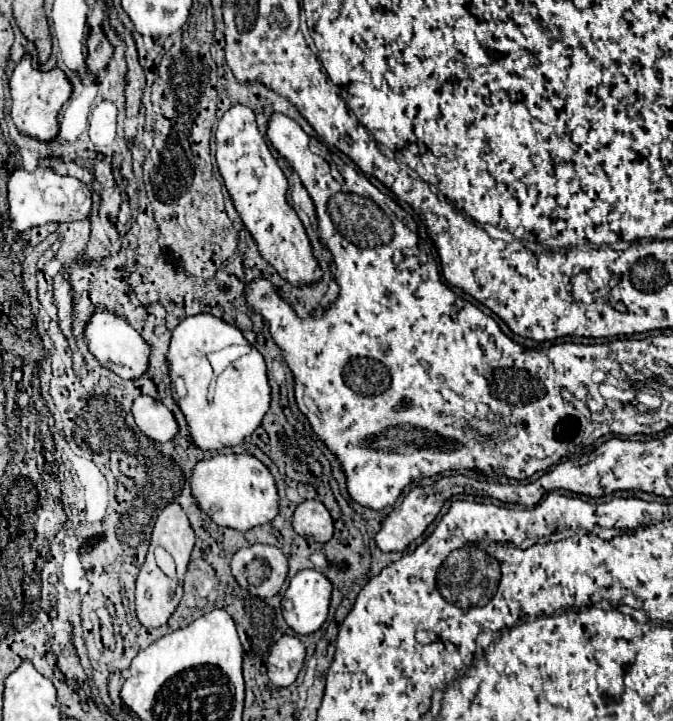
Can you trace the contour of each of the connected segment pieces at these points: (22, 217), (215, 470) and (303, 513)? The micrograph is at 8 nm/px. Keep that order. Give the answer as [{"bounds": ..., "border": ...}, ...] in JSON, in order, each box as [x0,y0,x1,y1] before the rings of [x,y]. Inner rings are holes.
[{"bounds":[7,168,91,232],"border":[[[23,168],[15,170],[7,182],[9,196],[9,218],[15,232],[25,232],[47,222],[71,222],[83,220],[91,214],[91,190],[77,178],[59,176],[51,168],[37,168],[35,172],[25,172]]]},{"bounds":[191,454,279,530],"border":[[[217,454],[197,462],[191,472],[191,492],[197,506],[217,526],[249,530],[271,522],[279,514],[275,480],[267,466],[251,454]]]},{"bounds":[293,500,333,544],"border":[[[305,500],[293,512],[293,528],[309,542],[325,544],[333,536],[333,520],[319,500]]]}]

